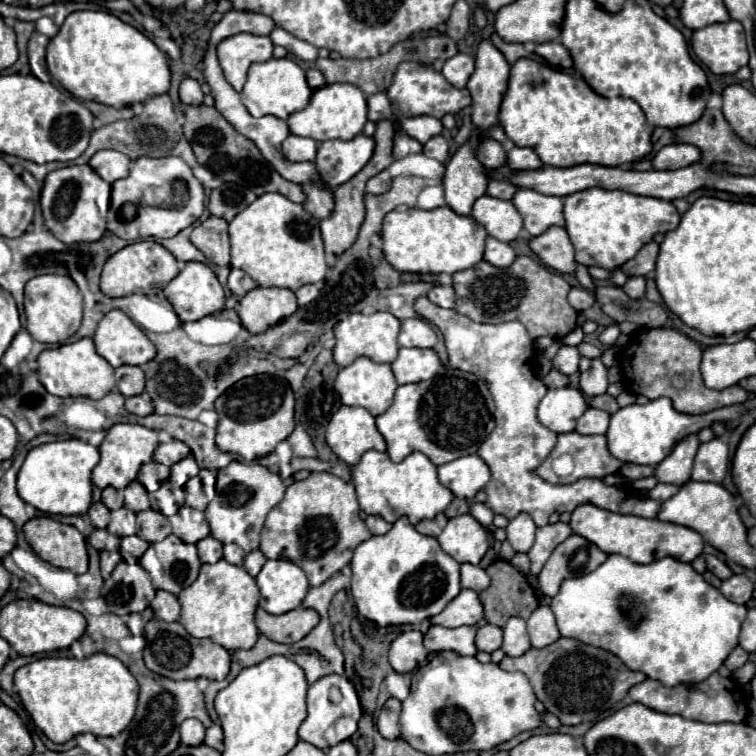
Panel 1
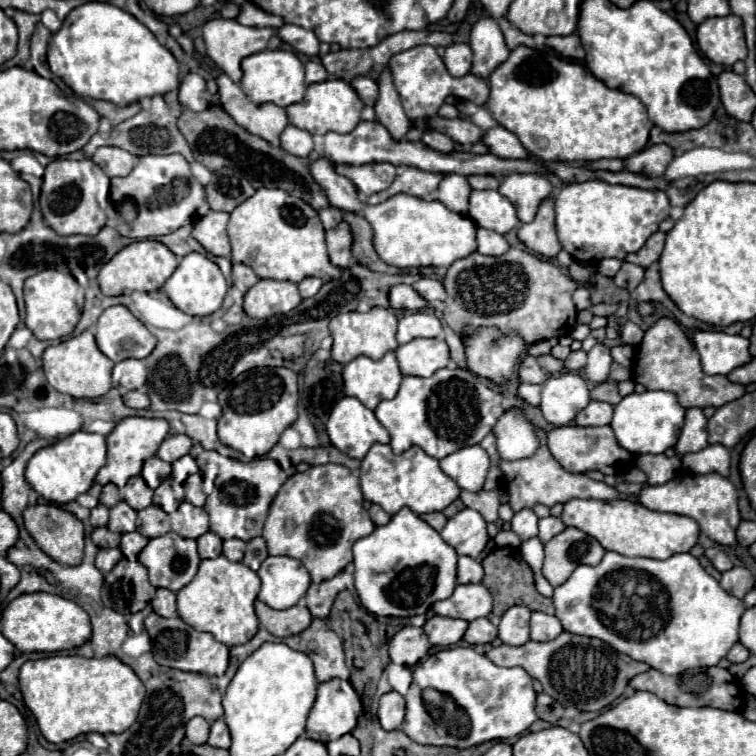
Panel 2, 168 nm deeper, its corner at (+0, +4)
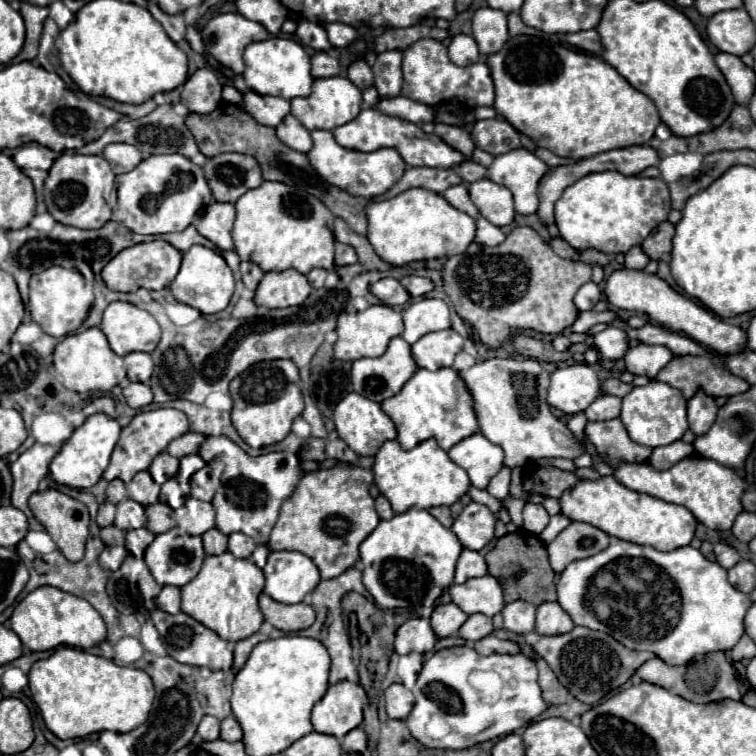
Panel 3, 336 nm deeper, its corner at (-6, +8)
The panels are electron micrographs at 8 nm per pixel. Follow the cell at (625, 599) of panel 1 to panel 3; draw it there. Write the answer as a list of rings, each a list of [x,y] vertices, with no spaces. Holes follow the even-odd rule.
[[[613,540],[603,552],[591,558],[571,562],[559,576],[557,596],[561,608],[577,626],[611,634],[631,650],[649,650],[669,666],[687,664],[695,656],[709,652],[731,650],[745,632],[743,618],[751,606],[751,598],[727,582],[727,570],[717,562],[709,562],[699,550],[683,546],[673,552],[659,552],[651,546],[623,540]]]

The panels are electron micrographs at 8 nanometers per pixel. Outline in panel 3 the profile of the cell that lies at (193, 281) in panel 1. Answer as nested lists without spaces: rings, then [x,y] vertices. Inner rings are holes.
[[[191,246],[191,250],[183,254],[181,270],[175,276],[175,280],[169,284],[169,288],[179,302],[197,308],[201,314],[215,314],[225,310],[225,306],[229,304],[233,296],[235,280],[233,280],[233,272],[229,270],[227,262],[221,258],[219,252],[205,246]]]

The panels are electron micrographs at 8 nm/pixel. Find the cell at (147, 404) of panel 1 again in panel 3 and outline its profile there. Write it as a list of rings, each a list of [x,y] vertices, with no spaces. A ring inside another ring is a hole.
[[[131,382],[129,386],[123,388],[123,396],[127,398],[127,404],[131,408],[143,408],[153,402],[153,392],[147,384],[141,382]]]

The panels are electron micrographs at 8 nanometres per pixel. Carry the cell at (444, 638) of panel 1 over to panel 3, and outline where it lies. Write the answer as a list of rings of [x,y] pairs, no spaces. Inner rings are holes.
[[[451,602],[451,604],[445,604],[445,606],[437,606],[433,610],[433,614],[431,614],[431,628],[435,630],[435,634],[439,638],[447,638],[447,636],[457,634],[467,618],[469,616],[459,606],[455,606]]]

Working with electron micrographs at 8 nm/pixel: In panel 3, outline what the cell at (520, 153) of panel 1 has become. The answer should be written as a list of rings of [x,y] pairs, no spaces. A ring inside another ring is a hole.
[[[503,118],[475,122],[471,136],[475,140],[475,146],[489,152],[491,156],[499,156],[523,146],[519,132]]]

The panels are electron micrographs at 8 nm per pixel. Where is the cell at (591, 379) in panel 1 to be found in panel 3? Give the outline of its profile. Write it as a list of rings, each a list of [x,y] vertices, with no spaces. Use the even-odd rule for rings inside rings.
[[[607,326],[607,330],[593,334],[593,344],[597,346],[601,358],[605,360],[619,360],[625,356],[629,348],[629,338],[623,330],[615,326]]]

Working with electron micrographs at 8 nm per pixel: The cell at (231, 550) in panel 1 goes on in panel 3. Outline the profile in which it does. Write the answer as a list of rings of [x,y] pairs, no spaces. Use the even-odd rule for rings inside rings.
[[[235,532],[235,534],[229,536],[229,552],[231,552],[235,558],[249,558],[249,556],[253,554],[255,546],[257,546],[257,544],[255,544],[249,536],[245,536],[245,534],[241,534],[241,532]]]

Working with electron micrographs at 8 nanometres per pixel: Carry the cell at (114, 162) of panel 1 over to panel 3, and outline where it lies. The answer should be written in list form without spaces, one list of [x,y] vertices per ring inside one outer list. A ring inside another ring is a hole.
[[[109,144],[103,152],[103,158],[107,158],[115,174],[133,170],[143,160],[141,152],[131,144]]]

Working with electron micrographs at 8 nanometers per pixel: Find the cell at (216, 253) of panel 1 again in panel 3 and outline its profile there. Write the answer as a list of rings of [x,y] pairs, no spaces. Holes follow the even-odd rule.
[[[215,202],[205,208],[203,216],[199,216],[199,220],[195,222],[195,228],[219,250],[233,250],[233,238],[231,238],[233,222],[235,222],[235,206]]]

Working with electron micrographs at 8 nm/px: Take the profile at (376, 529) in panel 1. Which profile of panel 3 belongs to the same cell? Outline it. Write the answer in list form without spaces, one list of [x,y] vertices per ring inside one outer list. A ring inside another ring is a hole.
[[[379,496],[379,498],[375,500],[375,508],[377,508],[377,514],[379,514],[381,520],[391,520],[391,518],[395,516],[395,512],[393,512],[393,508],[391,508],[391,504],[387,502],[385,496]]]

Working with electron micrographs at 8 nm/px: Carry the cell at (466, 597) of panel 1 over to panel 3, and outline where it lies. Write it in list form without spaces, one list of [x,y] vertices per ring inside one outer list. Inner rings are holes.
[[[493,576],[471,578],[465,584],[453,584],[449,588],[451,602],[457,604],[465,614],[487,614],[495,616],[503,610],[503,592]]]

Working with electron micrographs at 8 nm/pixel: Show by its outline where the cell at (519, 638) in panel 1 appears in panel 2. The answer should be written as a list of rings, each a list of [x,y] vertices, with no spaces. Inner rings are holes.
[[[513,606],[501,616],[499,638],[503,640],[503,644],[521,646],[529,642],[529,616],[531,610],[525,606]]]

